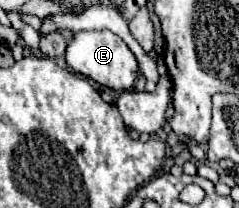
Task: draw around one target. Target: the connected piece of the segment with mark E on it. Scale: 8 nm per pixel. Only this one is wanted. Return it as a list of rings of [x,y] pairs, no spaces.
[[[89,30],[89,32],[75,32],[65,50],[67,68],[77,74],[83,74],[101,86],[113,88],[117,92],[131,90],[137,80],[137,58],[127,48],[127,44],[109,30]]]

